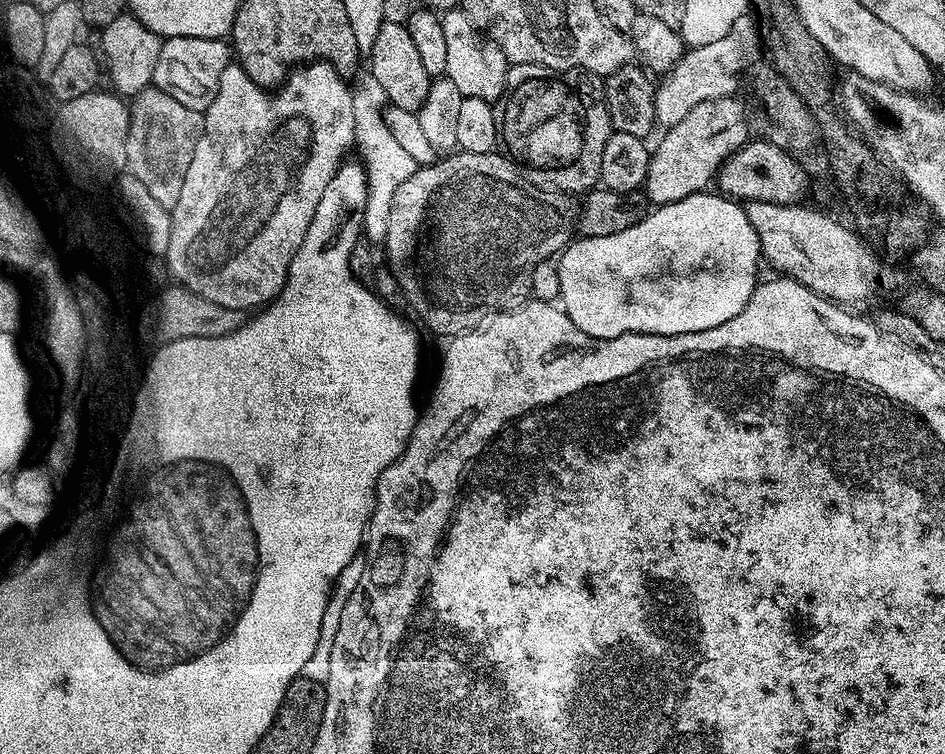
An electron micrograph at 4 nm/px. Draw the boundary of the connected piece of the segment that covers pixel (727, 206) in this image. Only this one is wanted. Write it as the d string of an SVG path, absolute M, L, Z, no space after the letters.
M705 190L695 192L686 198L682 198L673 204L661 204L653 207L652 213L641 215L637 224L626 230L618 230L618 234L606 234L605 236L589 236L587 239L576 238L576 241L561 254L558 259L560 271L561 290L559 303L564 309L564 314L578 326L580 332L584 332L593 340L609 342L612 338L620 338L626 334L650 334L651 336L677 336L678 334L690 334L698 330L710 330L715 324L730 322L750 302L758 283L756 275L760 272L762 257L760 243L754 226L750 226L750 218L744 213L743 207L737 201L715 191Z

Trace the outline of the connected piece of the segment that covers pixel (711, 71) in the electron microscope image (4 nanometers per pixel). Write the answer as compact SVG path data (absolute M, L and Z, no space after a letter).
M751 15L738 18L718 42L689 47L684 57L676 63L672 71L659 81L656 90L656 124L667 130L674 127L694 106L710 102L719 96L731 96L737 90L736 79L756 60L756 42L758 46L758 24Z

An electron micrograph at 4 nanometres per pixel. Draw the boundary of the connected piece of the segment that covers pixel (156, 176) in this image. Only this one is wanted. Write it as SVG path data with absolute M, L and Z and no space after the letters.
M149 86L144 89L135 97L133 104L131 105L131 125L129 130L128 140L128 161L127 163L133 168L136 167L134 172L135 179L140 180L150 190L150 194L154 194L154 198L158 198L158 202L162 202L166 206L175 206L177 202L182 198L182 186L186 182L186 170L190 170L190 162L194 158L194 152L200 141L200 135L204 133L204 118L203 115L197 109L186 106L182 102L178 102L178 98L173 96L171 91L155 86Z

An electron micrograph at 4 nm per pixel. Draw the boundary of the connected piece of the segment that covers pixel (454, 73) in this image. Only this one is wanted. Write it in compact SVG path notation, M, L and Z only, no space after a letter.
M459 6L447 9L440 16L440 21L446 37L447 78L458 86L464 97L499 101L504 94L504 85L508 82L510 67L504 51L487 34L481 32Z

